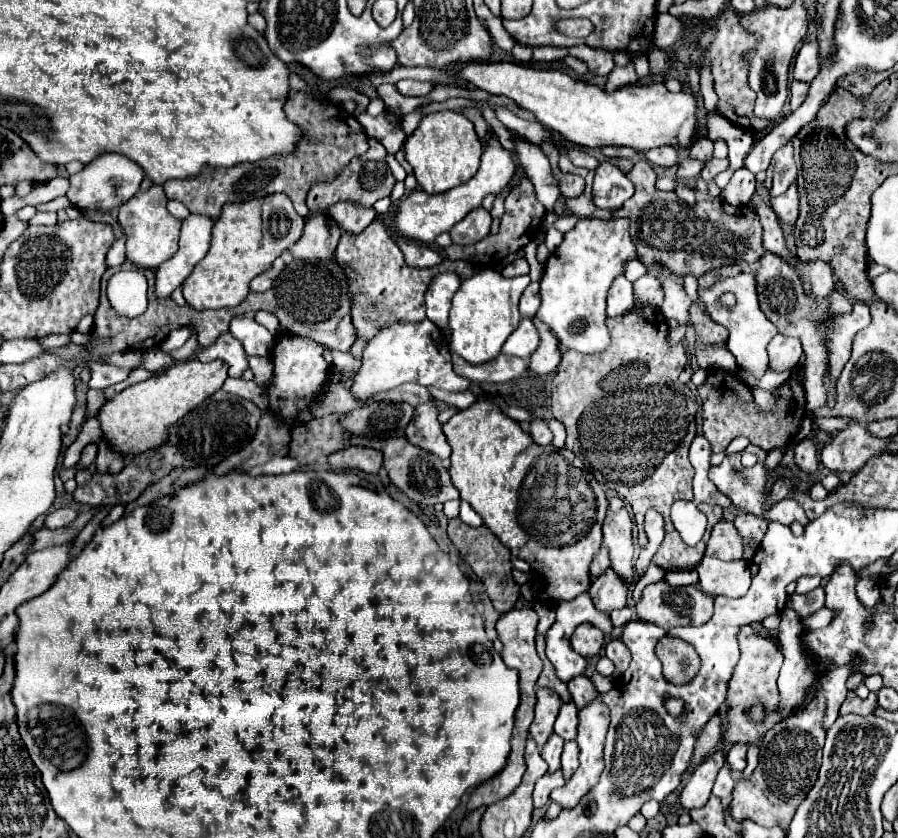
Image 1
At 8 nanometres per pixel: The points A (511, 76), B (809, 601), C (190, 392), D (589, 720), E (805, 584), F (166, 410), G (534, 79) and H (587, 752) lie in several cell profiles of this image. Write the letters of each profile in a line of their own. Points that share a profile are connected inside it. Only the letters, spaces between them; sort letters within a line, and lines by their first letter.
A G
B
C F
D H
E

